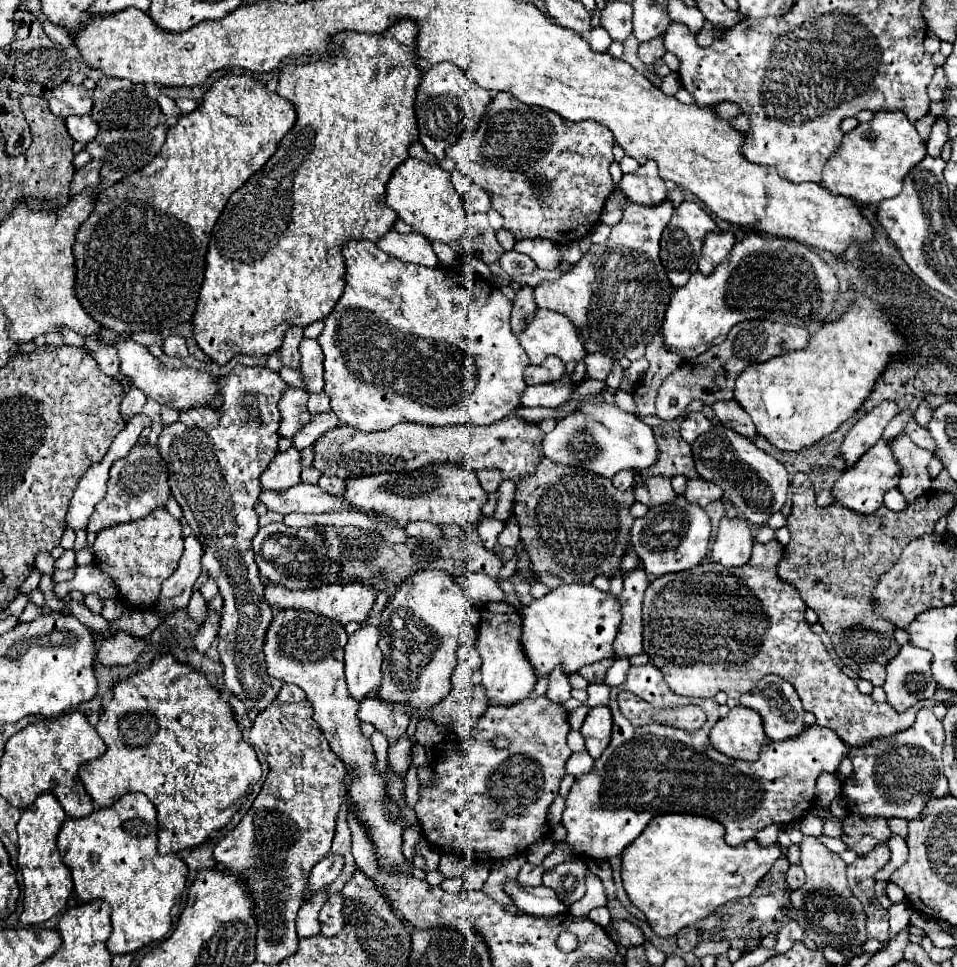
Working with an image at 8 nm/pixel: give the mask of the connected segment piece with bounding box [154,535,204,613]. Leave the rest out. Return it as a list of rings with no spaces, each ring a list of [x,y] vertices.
[[[188,535],[184,541],[184,553],[178,561],[176,571],[162,583],[160,599],[156,603],[158,613],[184,609],[190,601],[190,595],[194,591],[194,583],[202,571],[200,559],[204,555],[204,549],[200,541],[194,535]]]

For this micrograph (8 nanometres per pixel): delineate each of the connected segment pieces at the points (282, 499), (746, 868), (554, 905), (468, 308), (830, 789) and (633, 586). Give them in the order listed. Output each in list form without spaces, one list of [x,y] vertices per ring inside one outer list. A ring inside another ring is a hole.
[[[298,483],[286,491],[260,491],[260,501],[266,509],[280,515],[288,513],[326,513],[326,511],[346,511],[344,505],[336,505],[336,495],[322,493],[318,485]]]
[[[664,813],[654,817],[644,833],[628,845],[622,853],[622,883],[630,901],[646,915],[650,927],[660,937],[672,937],[682,927],[692,925],[708,917],[716,907],[746,897],[752,893],[756,883],[770,871],[774,861],[782,855],[778,845],[760,847],[756,841],[748,841],[738,847],[730,847],[724,841],[724,827],[710,819],[690,813]]]
[[[508,879],[504,883],[504,893],[512,899],[512,903],[530,915],[540,915],[540,917],[552,917],[552,915],[560,915],[564,913],[564,905],[560,905],[560,901],[556,901],[556,895],[544,887],[530,887],[530,885],[522,885],[516,879]]]
[[[348,241],[342,249],[344,259],[346,259],[346,287],[342,297],[338,299],[336,307],[332,309],[332,313],[324,319],[324,331],[318,337],[318,343],[324,351],[324,391],[330,397],[330,407],[332,411],[338,415],[342,425],[350,425],[356,427],[360,431],[384,431],[396,423],[420,423],[420,425],[490,425],[496,423],[500,419],[504,419],[506,415],[510,415],[514,409],[520,407],[520,397],[526,389],[524,383],[524,369],[530,365],[526,351],[522,349],[518,337],[512,333],[510,329],[510,309],[512,303],[506,299],[506,295],[492,283],[488,283],[486,279],[482,279],[480,275],[464,275],[462,271],[454,271],[454,269],[428,269],[422,265],[412,265],[412,263],[404,263],[392,255],[386,255],[384,251],[380,251],[374,243],[370,241]],[[432,371],[446,371],[454,377],[432,377]]]
[[[822,775],[816,787],[816,805],[828,807],[832,799],[840,793],[840,789],[842,789],[842,781],[838,775]]]
[[[634,569],[622,575],[622,593],[618,595],[620,603],[620,629],[614,641],[616,657],[632,657],[642,653],[642,599],[650,583],[644,569]]]

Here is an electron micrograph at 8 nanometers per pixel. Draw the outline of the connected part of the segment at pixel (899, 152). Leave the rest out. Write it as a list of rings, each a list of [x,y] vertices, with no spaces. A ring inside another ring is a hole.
[[[878,111],[878,113],[874,113],[874,117],[868,123],[860,123],[854,131],[844,135],[838,151],[830,157],[828,165],[824,167],[824,187],[832,195],[844,195],[844,197],[856,199],[856,201],[866,203],[866,205],[876,205],[882,199],[896,197],[902,189],[902,179],[908,173],[908,169],[912,169],[912,165],[916,165],[924,157],[926,157],[926,145],[920,139],[916,127],[904,117],[904,113]]]

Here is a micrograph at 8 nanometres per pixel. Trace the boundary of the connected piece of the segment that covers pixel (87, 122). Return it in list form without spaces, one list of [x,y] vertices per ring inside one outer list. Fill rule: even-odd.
[[[84,115],[84,117],[68,117],[66,119],[66,127],[72,135],[74,141],[92,141],[96,135],[98,135],[98,125],[92,121],[90,115]]]

